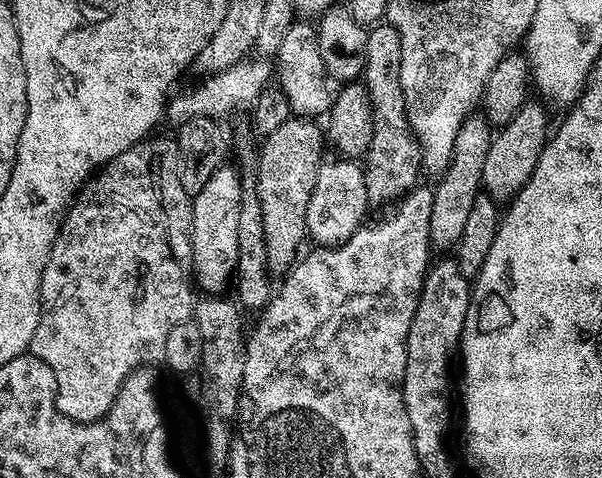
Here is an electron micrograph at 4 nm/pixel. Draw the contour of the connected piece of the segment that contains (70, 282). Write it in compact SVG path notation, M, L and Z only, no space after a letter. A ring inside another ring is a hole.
M175 140L152 141L133 145L122 155L118 155L108 162L103 169L88 178L84 188L76 194L68 211L64 215L64 221L60 224L60 234L56 236L56 242L52 244L52 250L48 256L48 262L44 273L40 277L40 322L34 331L34 339L30 346L31 356L42 359L50 371L54 371L56 380L56 411L63 417L69 417L75 421L100 421L104 418L116 403L116 396L132 373L137 369L147 366L148 361L159 362L164 355L166 347L166 335L168 330L178 323L189 320L194 313L193 286L190 284L190 262L192 259L192 207L190 193L177 169L178 154Z

